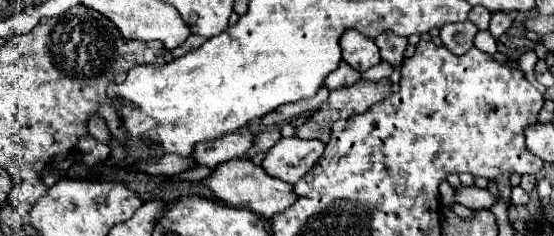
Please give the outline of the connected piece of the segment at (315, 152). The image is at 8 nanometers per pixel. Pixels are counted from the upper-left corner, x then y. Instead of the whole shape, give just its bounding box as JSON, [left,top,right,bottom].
[262,136,326,184]

